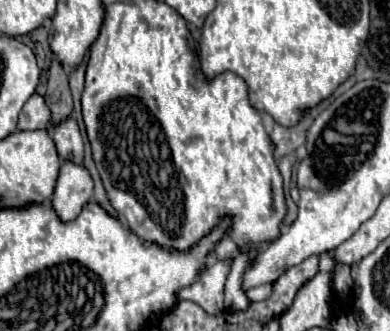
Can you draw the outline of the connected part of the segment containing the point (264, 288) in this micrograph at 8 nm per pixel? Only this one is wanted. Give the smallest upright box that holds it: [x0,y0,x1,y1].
[246,284,272,302]

